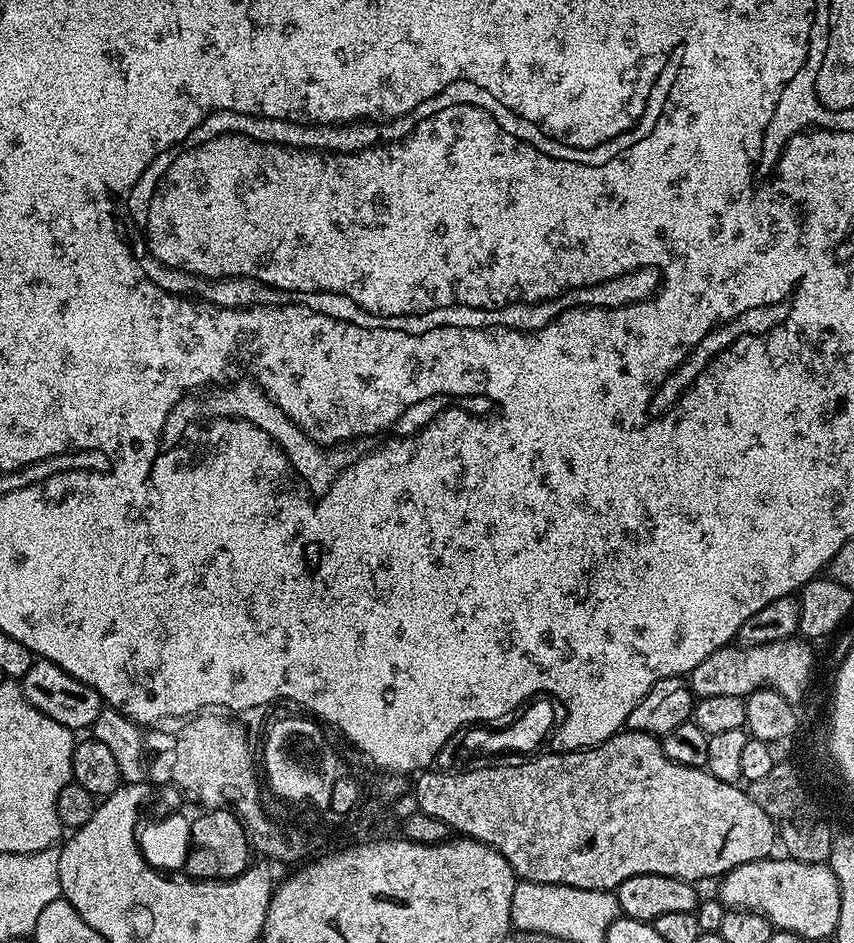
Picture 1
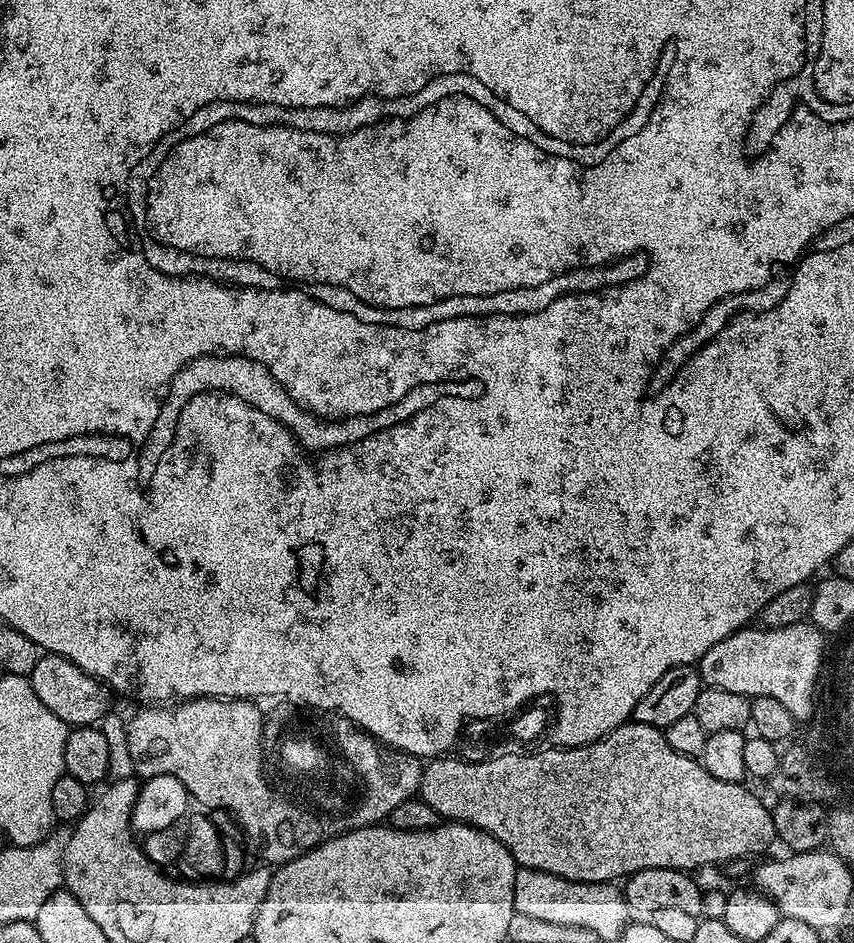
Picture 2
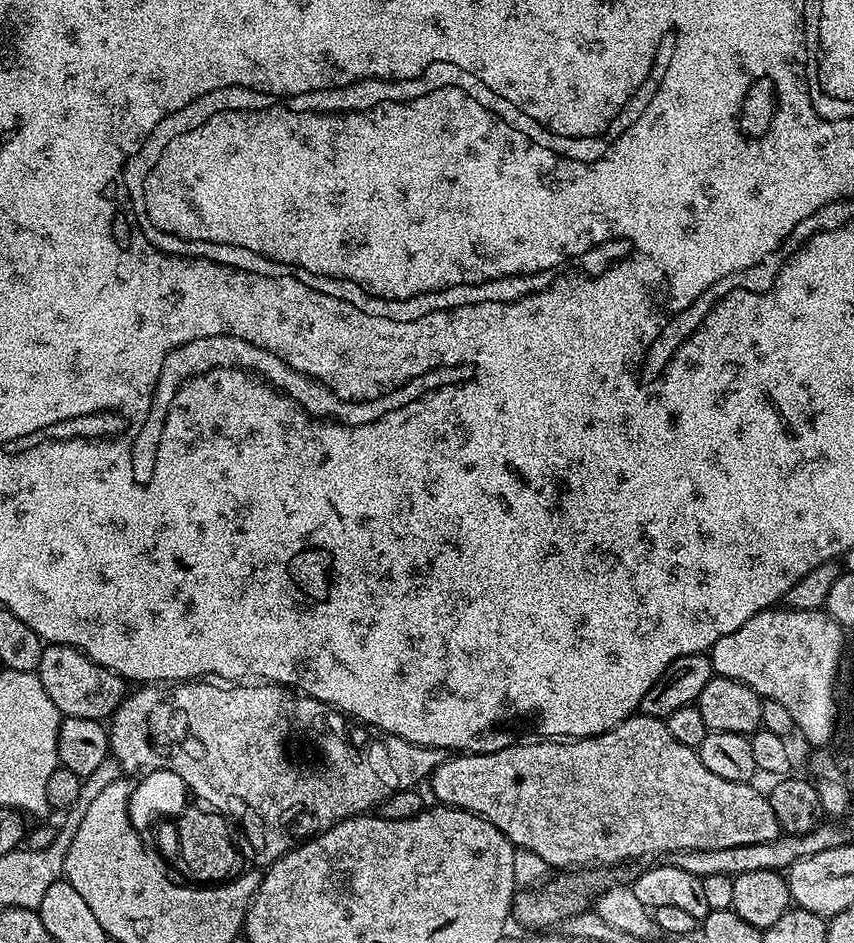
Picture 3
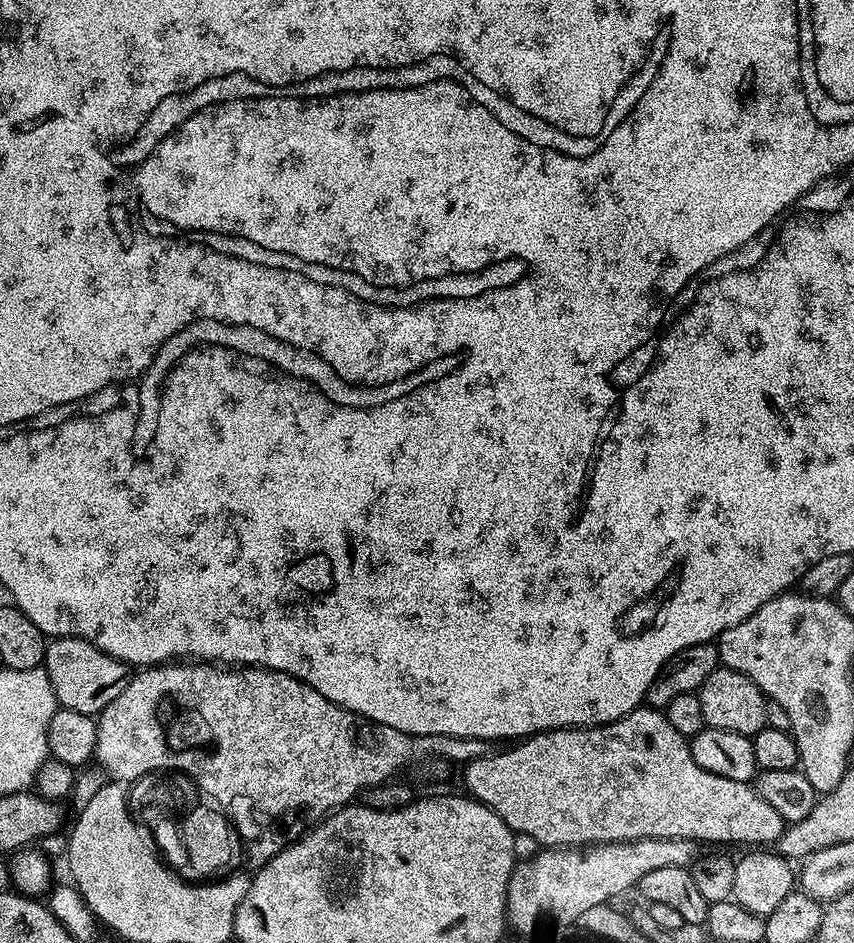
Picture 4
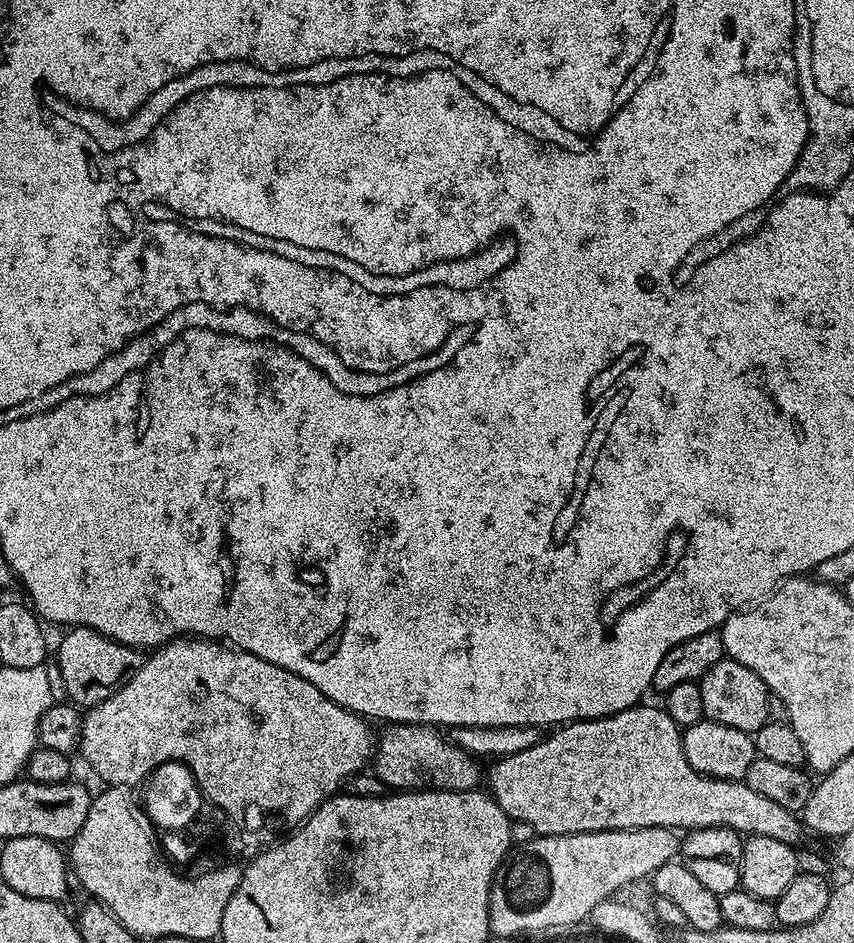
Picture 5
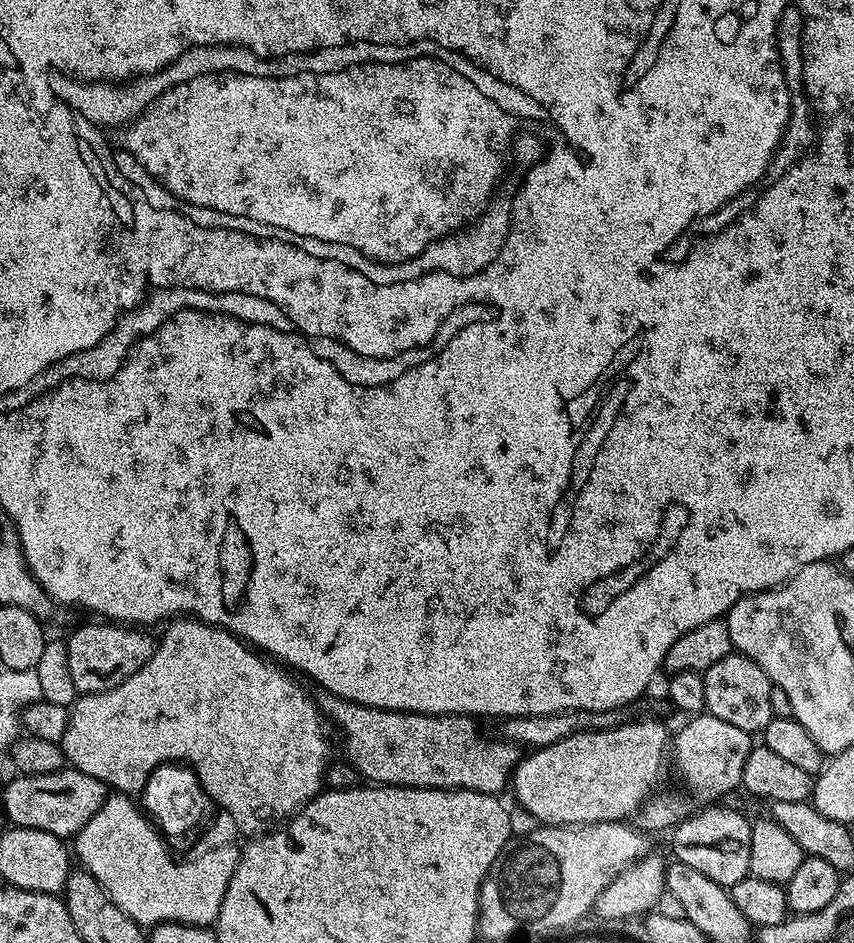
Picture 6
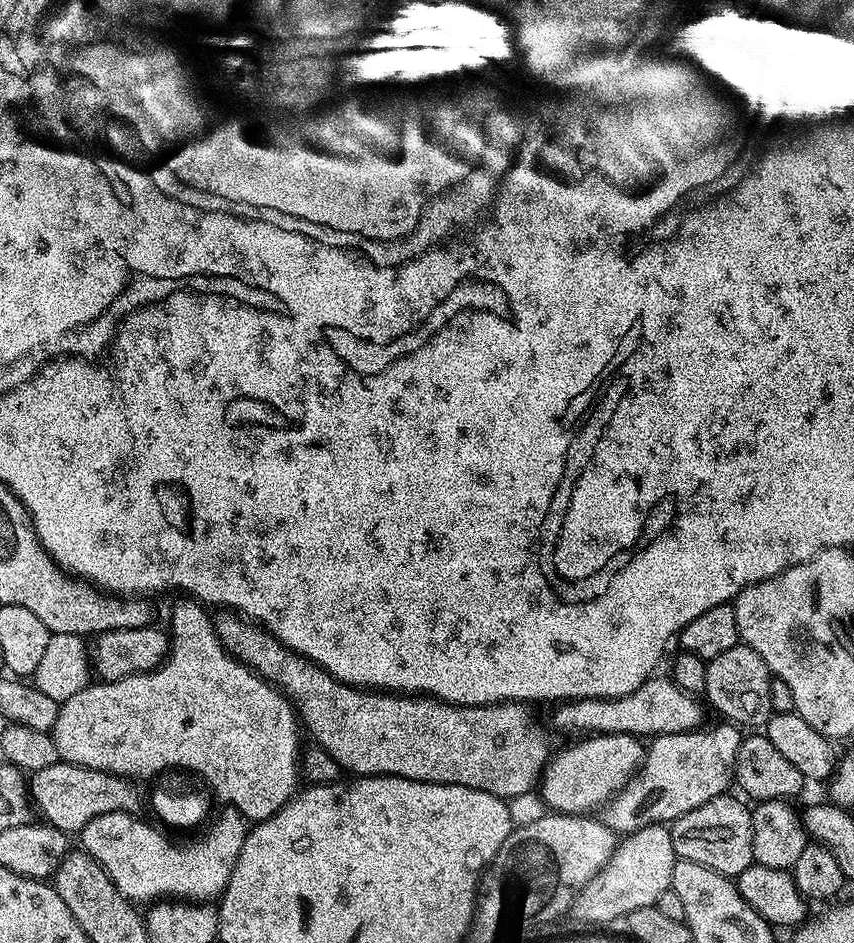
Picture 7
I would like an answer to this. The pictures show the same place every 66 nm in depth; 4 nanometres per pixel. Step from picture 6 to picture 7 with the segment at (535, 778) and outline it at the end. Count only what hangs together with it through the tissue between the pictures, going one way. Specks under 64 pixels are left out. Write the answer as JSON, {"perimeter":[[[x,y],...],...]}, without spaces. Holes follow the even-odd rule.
{"perimeter":[[[592,734],[577,740],[577,744],[551,757],[538,780],[539,796],[556,814],[595,813],[632,781],[644,760],[646,748],[639,736]]]}

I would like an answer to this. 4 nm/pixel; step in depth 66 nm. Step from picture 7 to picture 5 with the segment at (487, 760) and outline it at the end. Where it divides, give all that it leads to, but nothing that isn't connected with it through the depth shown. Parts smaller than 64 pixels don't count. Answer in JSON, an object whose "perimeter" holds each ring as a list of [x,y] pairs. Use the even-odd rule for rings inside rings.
{"perimeter":[[[390,724],[379,733],[374,771],[392,790],[471,792],[480,780],[481,761],[462,750],[439,727],[430,724]]]}

